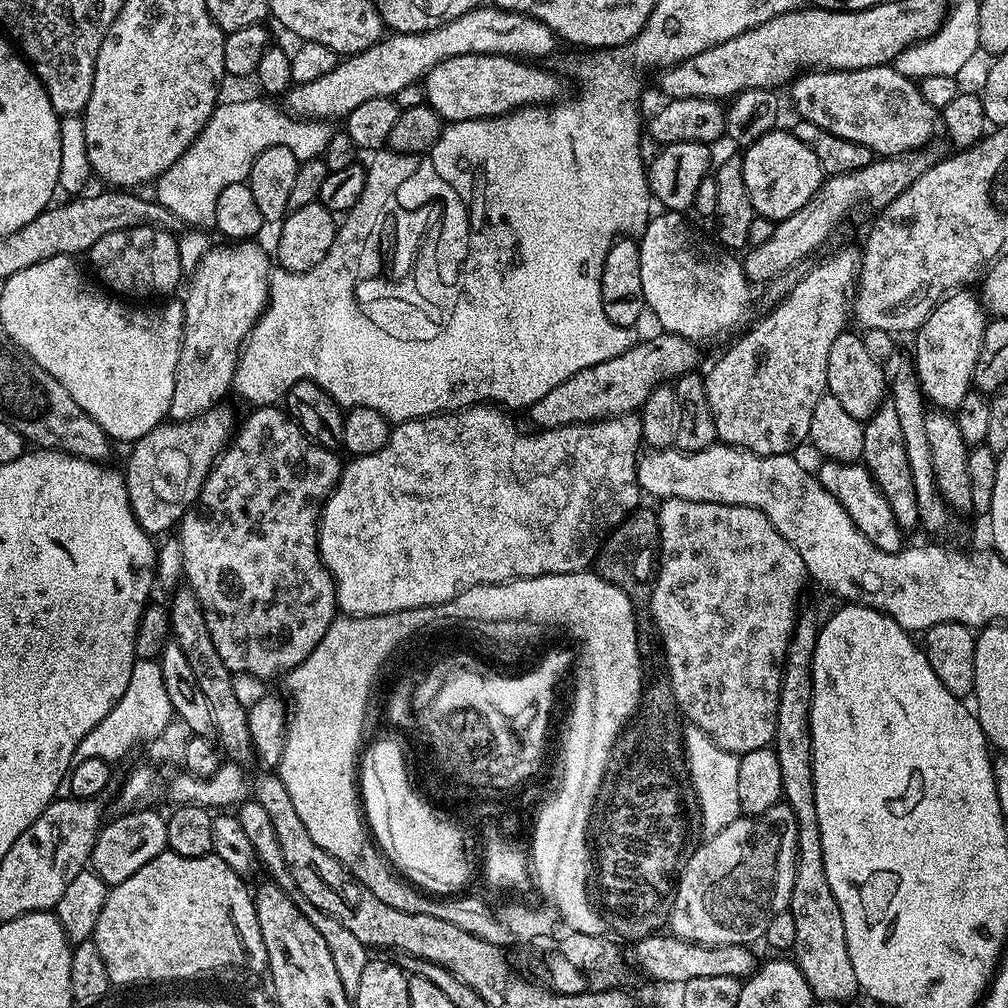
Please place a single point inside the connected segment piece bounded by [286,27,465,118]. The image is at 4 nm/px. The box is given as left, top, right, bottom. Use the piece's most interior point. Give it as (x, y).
(405, 58)

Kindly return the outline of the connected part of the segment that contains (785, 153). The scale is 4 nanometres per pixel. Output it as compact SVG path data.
M773 130L758 138L743 149L744 156L742 155L746 188L752 199L752 208L757 216L765 216L775 221L784 220L803 207L811 205L826 180L826 174L820 169L820 163L811 146L797 133L795 136L792 132L780 131Z

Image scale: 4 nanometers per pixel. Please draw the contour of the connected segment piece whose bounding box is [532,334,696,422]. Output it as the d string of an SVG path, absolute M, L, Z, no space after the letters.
M664 334L652 340L637 341L612 359L603 360L576 372L564 382L559 383L553 390L550 390L550 393L544 395L543 398L532 402L534 405L534 420L538 420L538 422L562 422L562 420L568 420L568 418L574 418L574 416L583 416L587 422L590 422L609 416L621 415L627 410L639 409L657 384L661 384L669 378L683 375L695 367L694 360L696 356L690 346L692 344L679 334L675 335L674 338L672 342L673 352L670 350L670 338Z

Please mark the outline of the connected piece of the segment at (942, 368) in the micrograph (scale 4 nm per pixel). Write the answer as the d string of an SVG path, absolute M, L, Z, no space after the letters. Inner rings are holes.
M956 290L945 295L940 303L929 312L926 322L915 333L916 360L914 367L921 391L939 409L955 410L962 398L973 391L972 375L982 350L984 332L990 323L981 297L968 290Z

